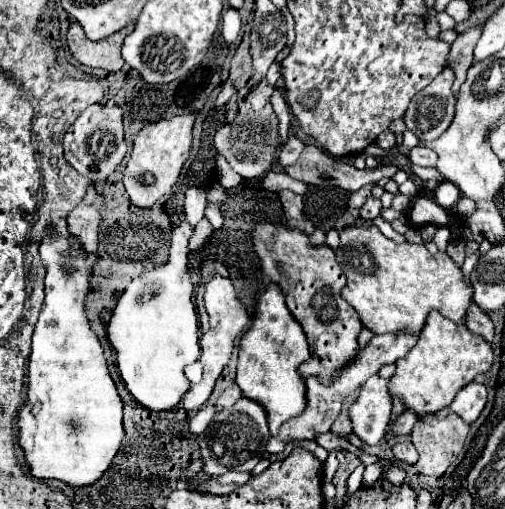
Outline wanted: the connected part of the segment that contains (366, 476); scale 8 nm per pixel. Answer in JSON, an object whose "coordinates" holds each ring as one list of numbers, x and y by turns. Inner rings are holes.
{"coordinates":[[378,461,366,467,362,477,362,487,372,487,382,475,382,462]]}

